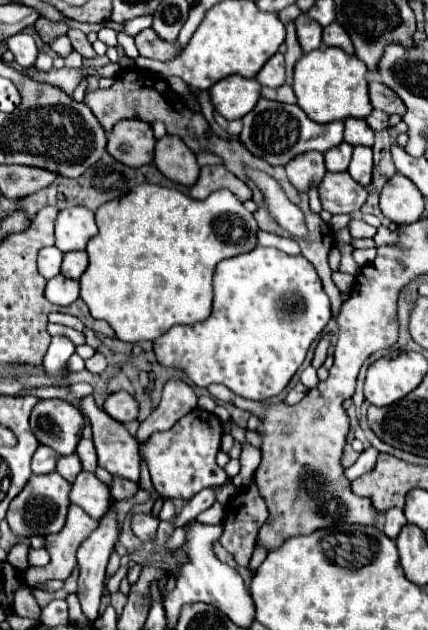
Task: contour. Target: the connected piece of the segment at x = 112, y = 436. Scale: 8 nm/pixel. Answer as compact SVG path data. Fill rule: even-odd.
M87 395L87 397L81 397L77 407L81 409L81 413L85 413L85 417L91 421L91 427L93 427L93 441L95 441L95 449L97 449L97 457L99 457L99 467L107 469L111 475L115 477L123 477L123 479L129 479L129 481L135 481L139 483L139 445L137 441L127 433L127 429L123 427L123 423L115 421L111 415L107 415L103 409L99 409L95 405L95 399L93 395Z

